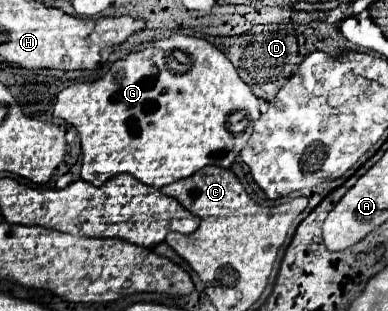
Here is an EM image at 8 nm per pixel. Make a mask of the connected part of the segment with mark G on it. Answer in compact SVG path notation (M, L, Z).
M172 34L160 42L148 44L144 50L132 52L122 60L116 60L110 70L96 82L88 82L88 84L72 84L68 88L64 88L58 96L56 96L56 104L54 104L54 116L62 118L66 122L70 122L82 140L82 180L90 182L92 186L102 186L106 180L110 180L112 176L120 174L120 172L128 172L134 178L138 178L140 182L154 186L154 188L162 188L166 184L172 184L176 180L188 178L192 176L196 170L204 168L204 166L222 166L222 168L230 168L230 164L236 160L236 156L240 154L240 150L246 146L250 134L252 134L252 126L254 122L260 118L260 100L252 94L250 86L244 84L236 72L236 68L232 66L232 62L208 40L196 38L196 36L186 36L186 34Z

